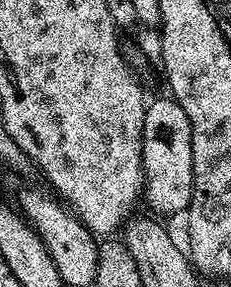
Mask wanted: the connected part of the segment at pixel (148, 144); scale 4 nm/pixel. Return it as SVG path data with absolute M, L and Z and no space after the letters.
M171 97L156 99L144 109L144 140L142 141L144 166L143 198L153 207L155 214L176 215L187 212L192 199L192 130L186 109Z

